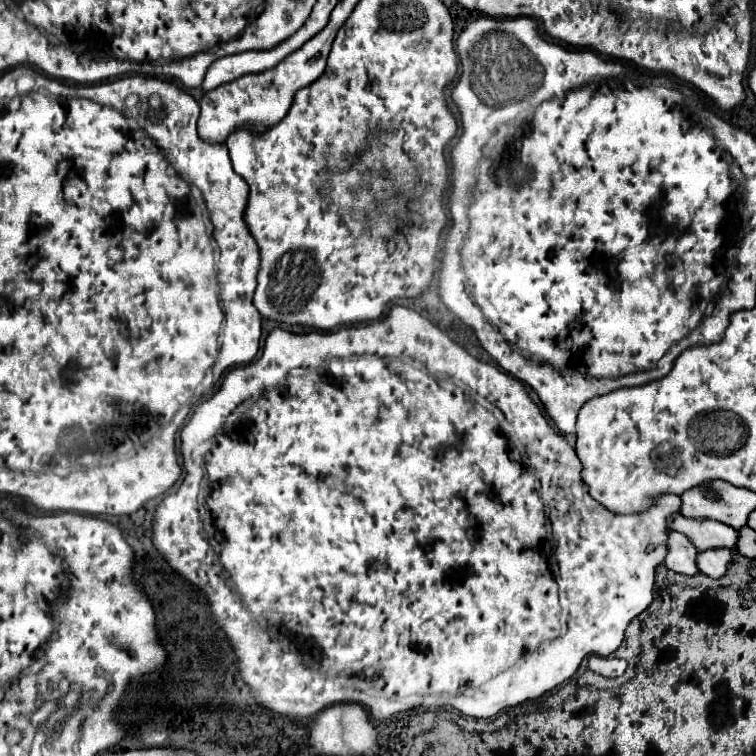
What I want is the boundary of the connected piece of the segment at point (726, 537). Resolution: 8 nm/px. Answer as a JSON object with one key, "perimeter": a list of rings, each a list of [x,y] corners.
{"perimeter":[[[683,514],[669,516],[667,528],[671,532],[683,532],[699,552],[711,548],[735,548],[739,532],[735,528],[727,528],[717,520],[691,520]]]}

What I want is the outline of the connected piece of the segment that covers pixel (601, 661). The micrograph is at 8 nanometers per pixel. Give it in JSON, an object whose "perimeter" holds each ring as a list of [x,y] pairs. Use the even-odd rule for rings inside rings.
{"perimeter":[[[591,656],[589,658],[589,668],[605,678],[617,678],[625,672],[627,660],[617,660],[617,658],[601,658],[601,656]]]}

